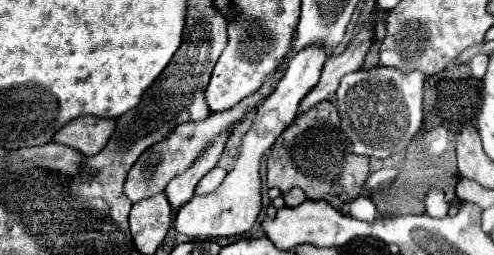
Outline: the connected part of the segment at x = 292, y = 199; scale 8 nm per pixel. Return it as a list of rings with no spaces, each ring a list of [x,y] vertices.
[[[292,188],[290,192],[284,194],[284,200],[286,200],[286,206],[298,206],[306,200],[306,194],[300,188]]]

